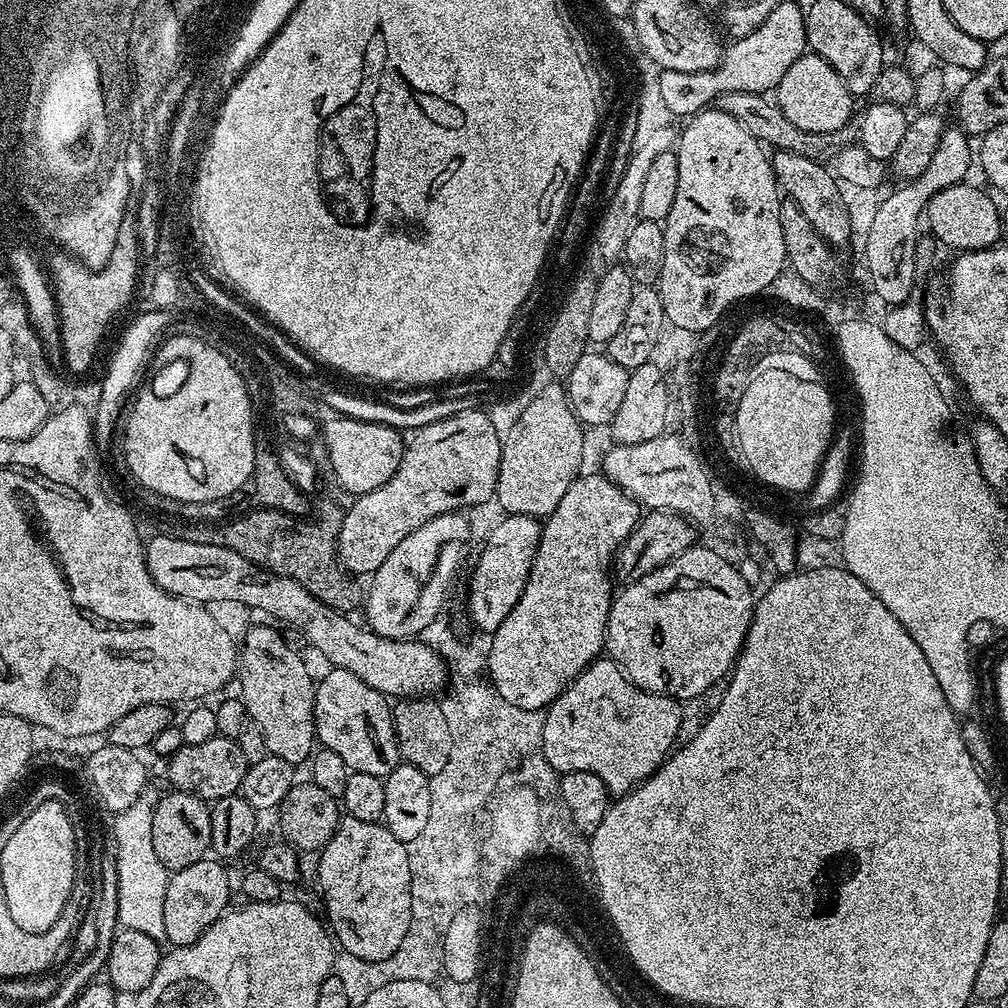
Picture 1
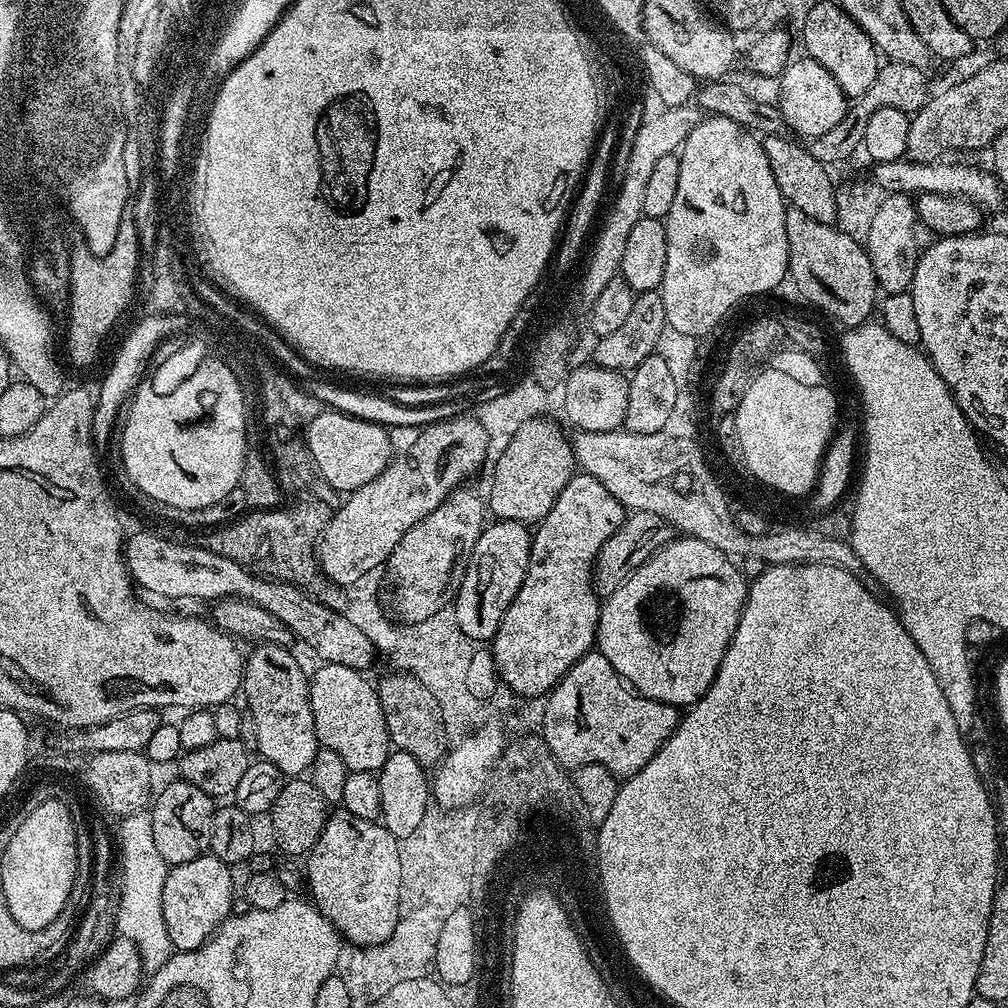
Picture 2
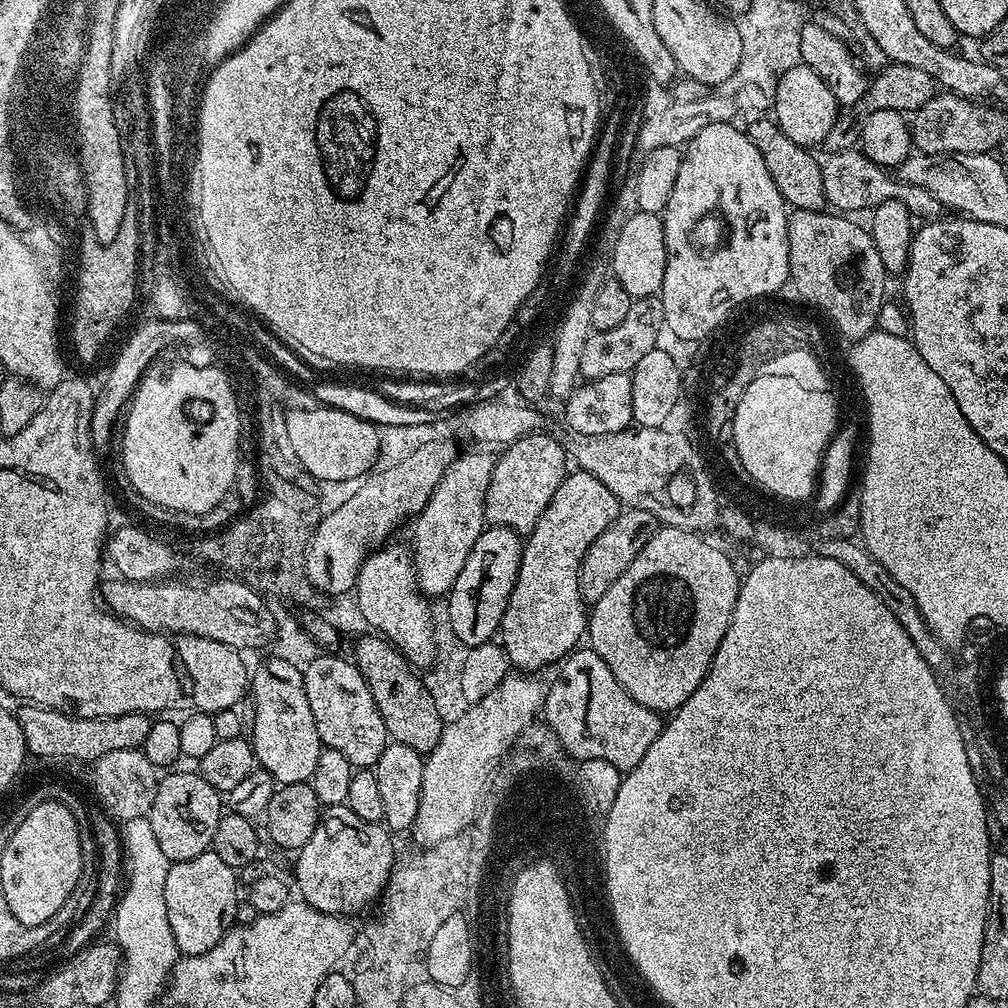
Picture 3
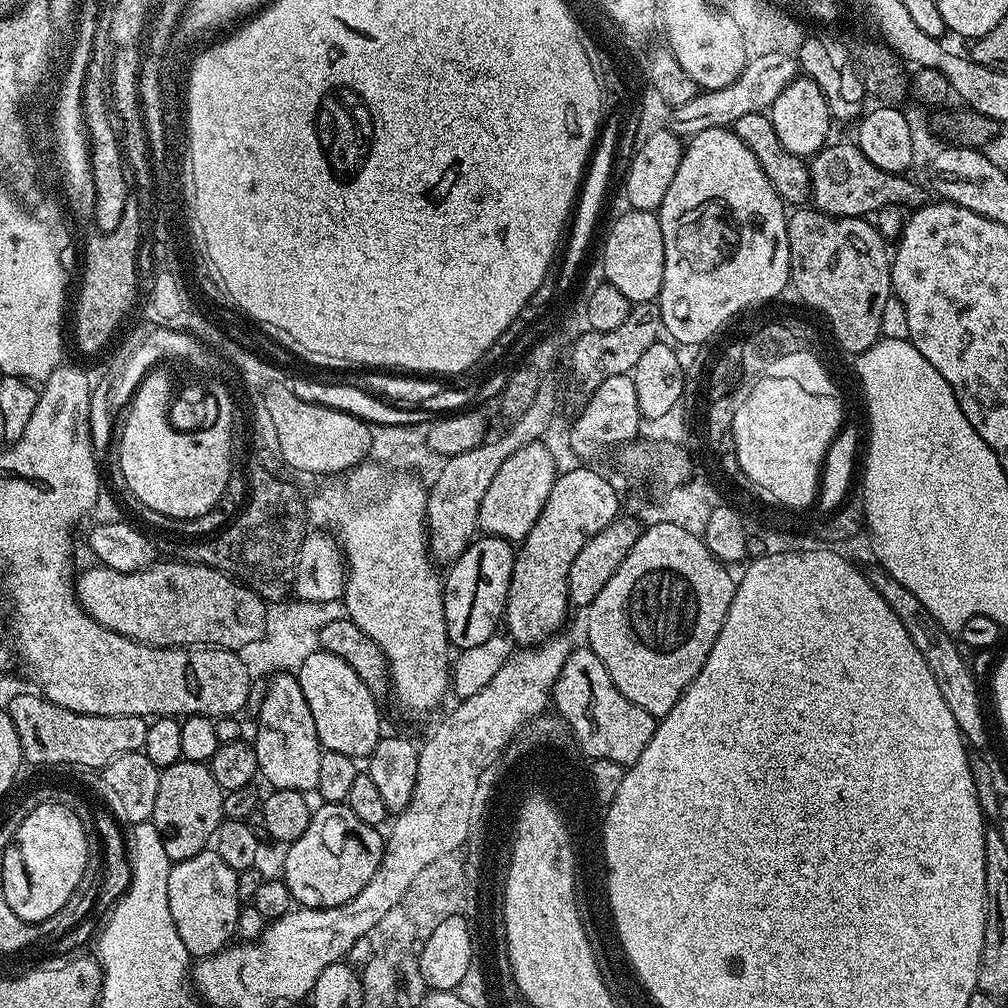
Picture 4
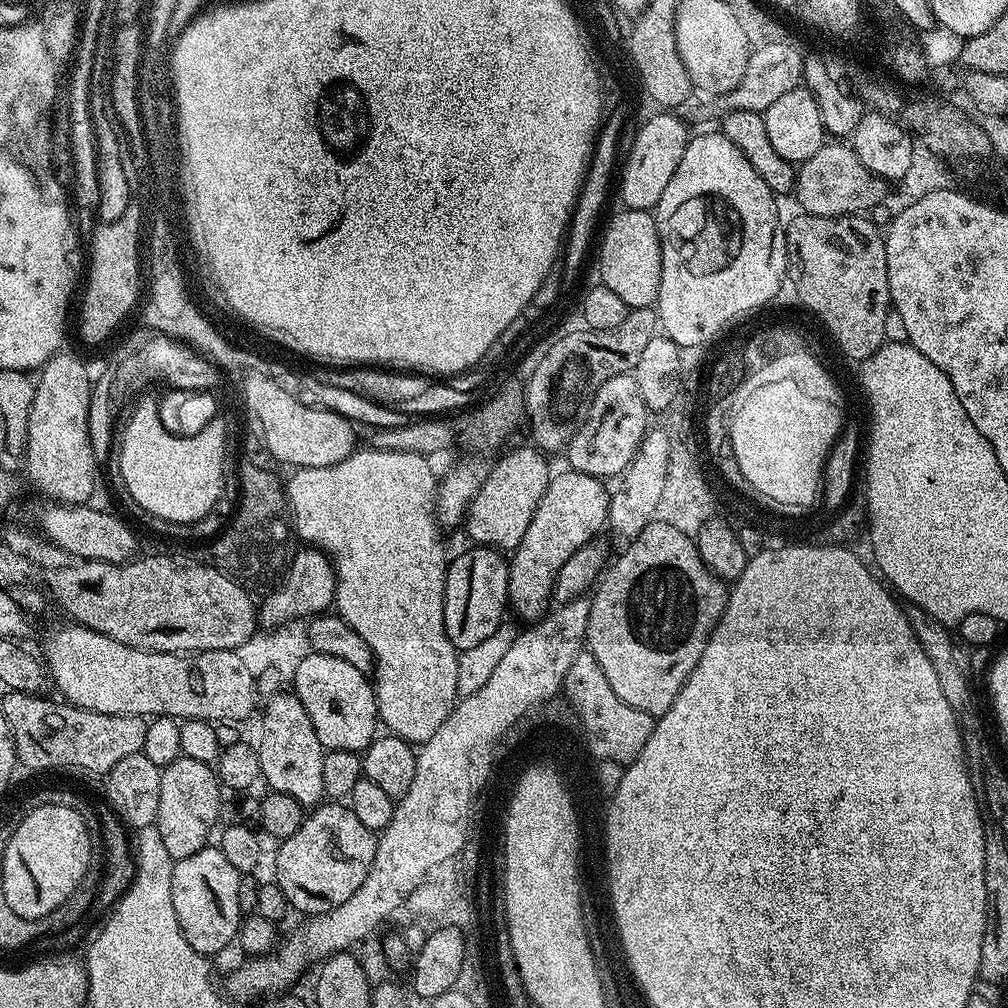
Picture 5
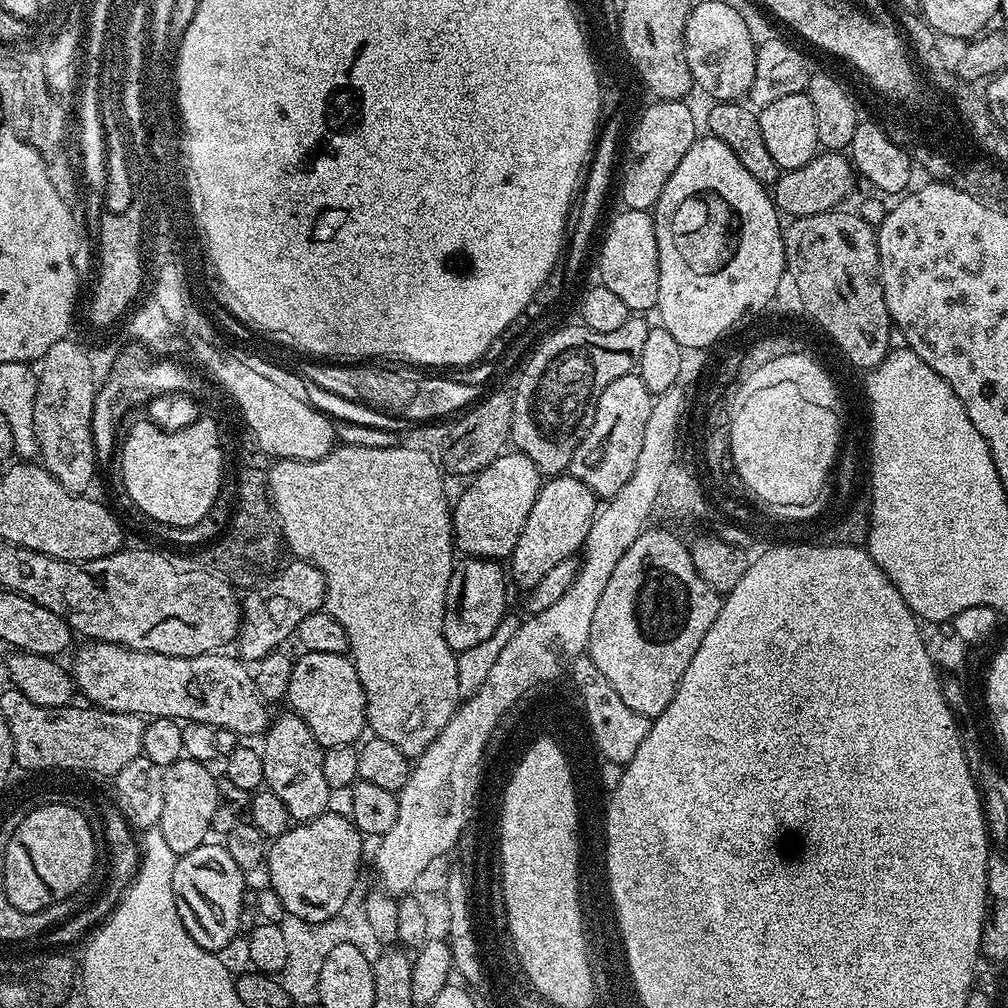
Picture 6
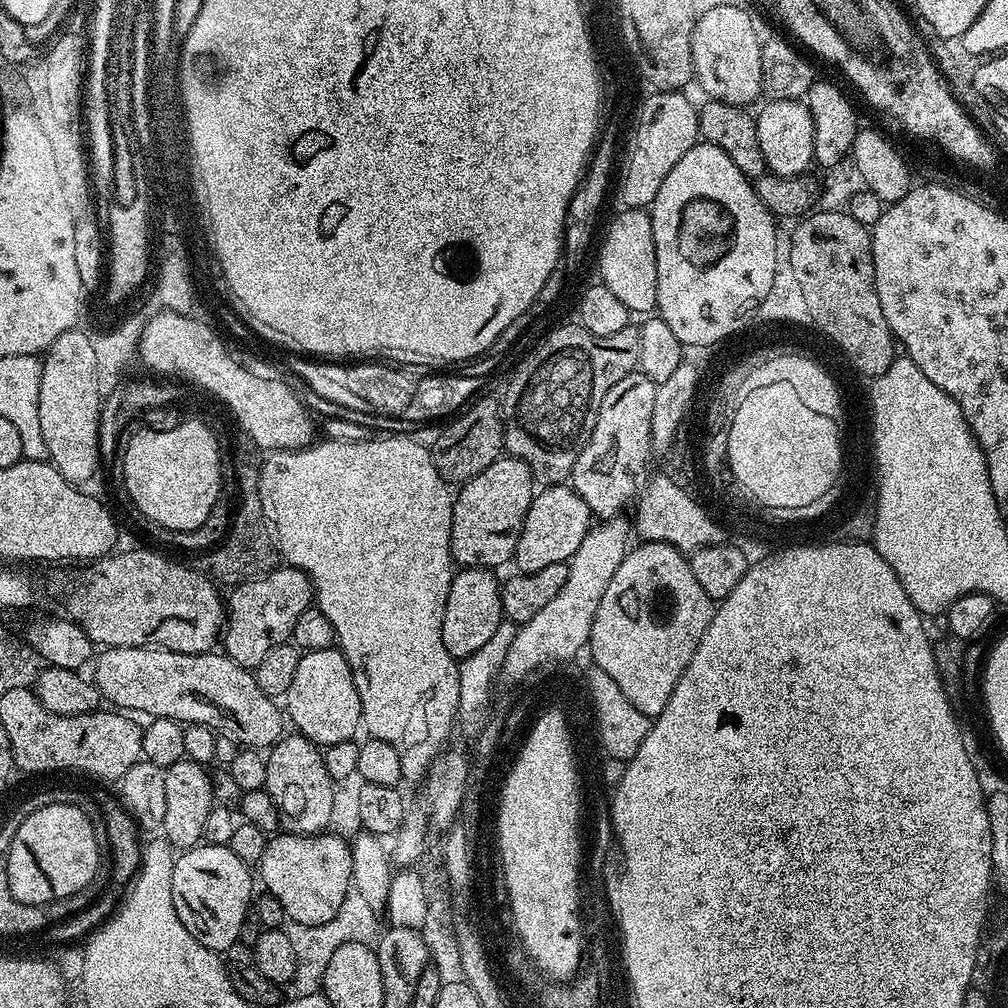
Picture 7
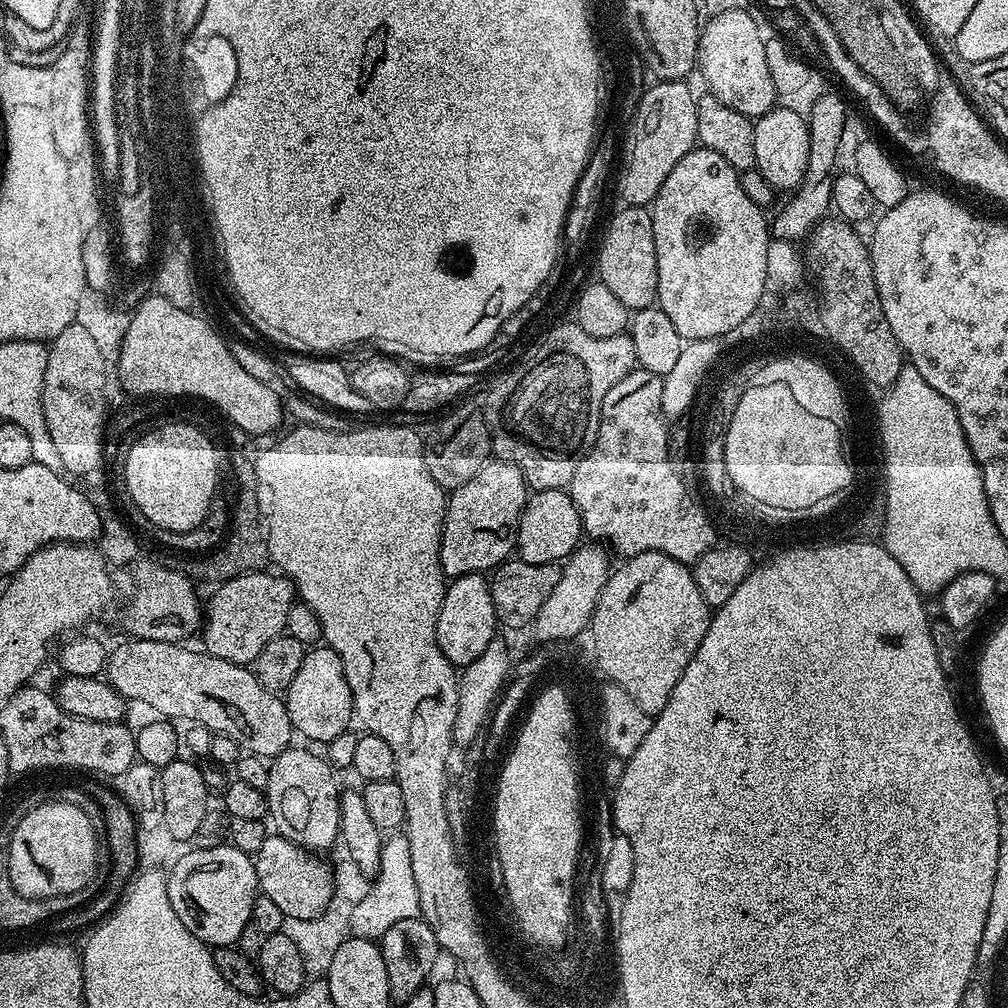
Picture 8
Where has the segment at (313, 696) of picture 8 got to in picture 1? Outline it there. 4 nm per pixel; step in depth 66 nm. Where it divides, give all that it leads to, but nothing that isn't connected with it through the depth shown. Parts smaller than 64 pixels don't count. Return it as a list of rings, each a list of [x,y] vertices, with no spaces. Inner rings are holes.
[[[331,667],[324,678],[316,684],[316,701],[312,704],[312,713],[316,719],[316,738],[323,747],[334,750],[342,757],[342,762],[353,772],[374,774],[378,777],[390,775],[399,764],[400,743],[396,740],[396,722],[392,718],[392,709],[383,692],[374,690],[362,682],[350,670]]]

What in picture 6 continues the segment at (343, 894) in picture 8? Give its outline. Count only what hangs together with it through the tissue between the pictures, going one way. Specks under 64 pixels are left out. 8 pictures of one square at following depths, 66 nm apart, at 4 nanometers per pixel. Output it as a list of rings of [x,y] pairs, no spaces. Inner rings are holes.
[[[345,910],[324,923],[308,923],[304,919],[298,918],[297,915],[285,913],[280,929],[285,935],[286,946],[289,947],[289,957],[287,966],[280,973],[278,981],[295,1005],[310,1006],[313,1004],[314,1006],[319,1003],[318,974],[321,973],[322,965],[327,955],[334,950],[334,946],[357,945],[373,962],[381,957],[384,948],[375,936],[373,927],[368,923],[366,917],[359,913],[356,914],[350,914]]]

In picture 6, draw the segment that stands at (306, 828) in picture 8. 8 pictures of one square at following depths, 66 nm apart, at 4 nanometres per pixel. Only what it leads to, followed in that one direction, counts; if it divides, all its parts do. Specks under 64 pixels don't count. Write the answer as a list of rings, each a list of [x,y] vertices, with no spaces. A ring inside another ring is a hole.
[[[287,714],[269,723],[263,733],[264,748],[264,784],[282,798],[289,817],[296,822],[307,822],[324,815],[329,811],[328,795],[330,789],[326,782],[326,774],[322,774],[322,758],[325,749],[314,738],[310,726],[301,716]]]

